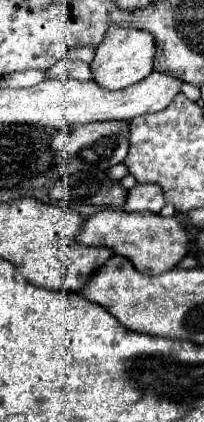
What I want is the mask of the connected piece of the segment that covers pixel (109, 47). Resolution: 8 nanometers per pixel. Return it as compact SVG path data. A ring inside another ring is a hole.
M110 25L104 41L96 47L96 57L92 61L92 77L106 89L124 89L142 81L154 71L154 57L156 41L152 33L134 27Z

